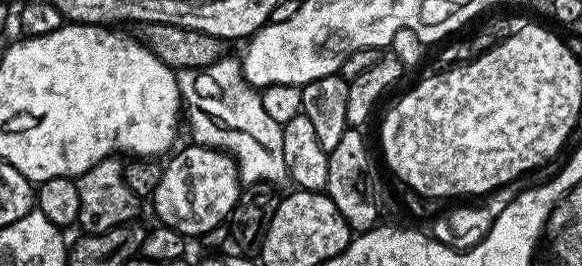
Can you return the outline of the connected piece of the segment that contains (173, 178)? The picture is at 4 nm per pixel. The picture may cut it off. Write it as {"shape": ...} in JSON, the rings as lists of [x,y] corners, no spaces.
{"shape":[[[207,143],[195,144],[188,145],[185,149],[177,148],[167,158],[162,180],[150,198],[152,209],[156,212],[155,220],[178,231],[185,239],[204,237],[207,233],[214,232],[219,225],[221,228],[232,214],[242,188],[236,160],[230,153],[213,149]]]}

